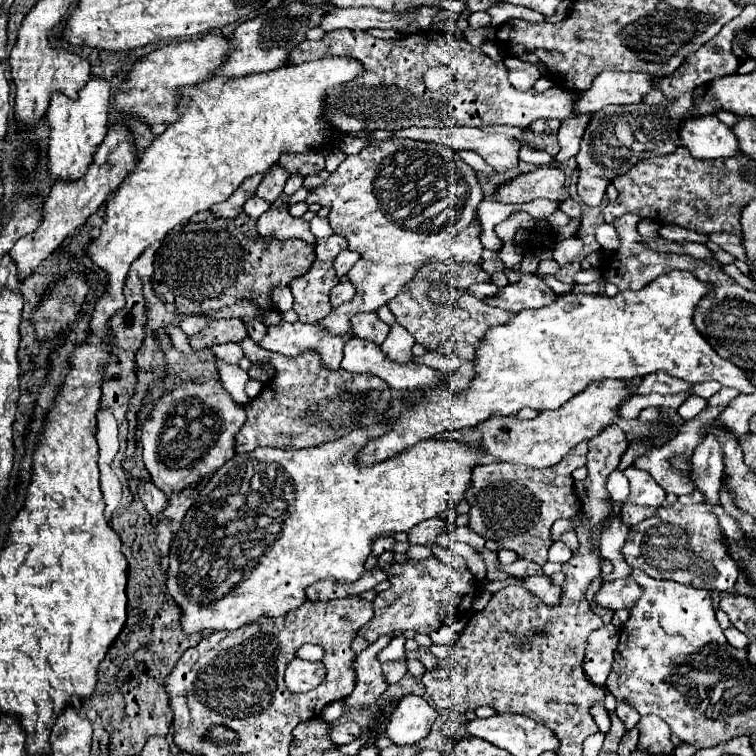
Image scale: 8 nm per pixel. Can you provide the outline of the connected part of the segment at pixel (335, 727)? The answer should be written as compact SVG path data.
M352 720L348 722L338 722L338 724L330 724L330 730L328 730L328 740L332 740L334 744L342 746L342 744L348 744L352 740L360 738L360 726Z

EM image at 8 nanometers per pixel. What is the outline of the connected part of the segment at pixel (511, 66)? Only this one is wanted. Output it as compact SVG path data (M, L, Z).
M508 56L504 58L504 64L510 72L510 82L514 88L518 90L528 90L534 86L534 82L542 76L542 70L536 64L530 62L522 62L516 56Z

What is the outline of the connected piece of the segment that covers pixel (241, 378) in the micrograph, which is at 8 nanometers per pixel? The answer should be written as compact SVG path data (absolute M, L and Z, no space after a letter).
M222 360L216 362L218 370L220 370L220 380L222 380L222 386L228 390L231 397L240 404L247 404L250 399L245 393L246 382L250 380L248 372L244 372L240 366L230 366Z

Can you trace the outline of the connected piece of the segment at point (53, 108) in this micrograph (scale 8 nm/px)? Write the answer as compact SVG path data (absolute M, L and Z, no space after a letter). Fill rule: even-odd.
M92 76L86 86L78 90L78 98L70 100L62 92L56 92L50 100L48 122L50 122L50 142L48 142L48 170L54 180L78 180L88 164L98 144L104 140L108 130L108 108L110 108L110 82L102 76Z

